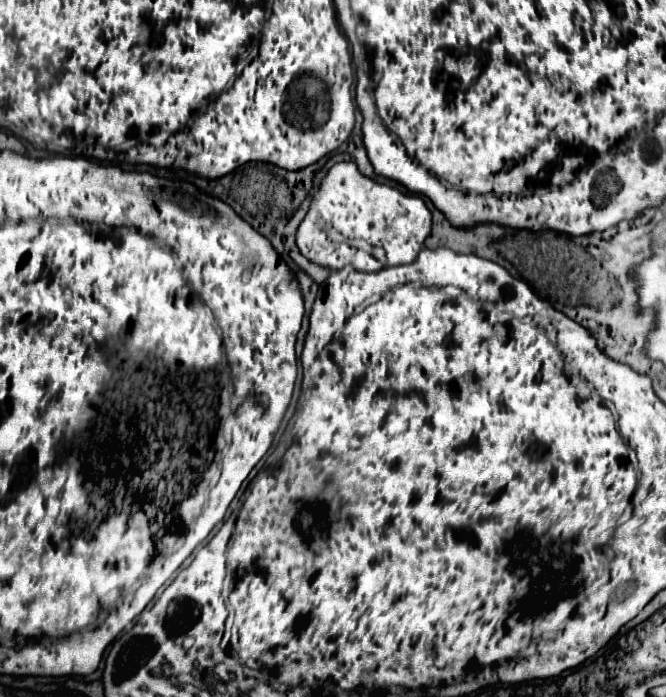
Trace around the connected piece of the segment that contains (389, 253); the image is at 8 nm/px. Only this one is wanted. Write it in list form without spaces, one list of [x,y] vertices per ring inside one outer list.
[[[338,162],[330,168],[328,176],[322,180],[320,190],[314,194],[308,216],[298,228],[296,244],[300,252],[330,270],[340,270],[348,264],[364,264],[364,270],[380,270],[382,266],[410,264],[420,252],[426,236],[432,228],[432,214],[420,196],[406,196],[390,186],[378,184],[372,178],[360,174],[354,162]]]

